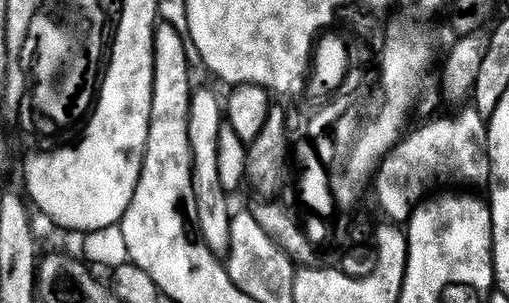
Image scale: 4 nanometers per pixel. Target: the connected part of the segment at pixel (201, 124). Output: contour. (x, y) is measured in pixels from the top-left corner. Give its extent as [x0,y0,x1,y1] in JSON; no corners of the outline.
[189,88,231,258]

